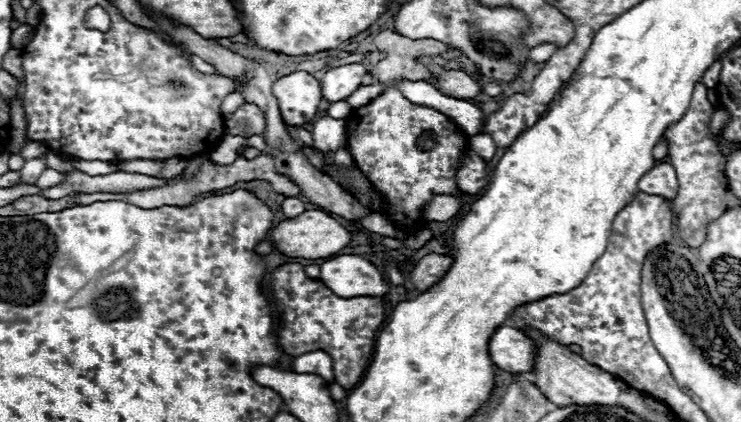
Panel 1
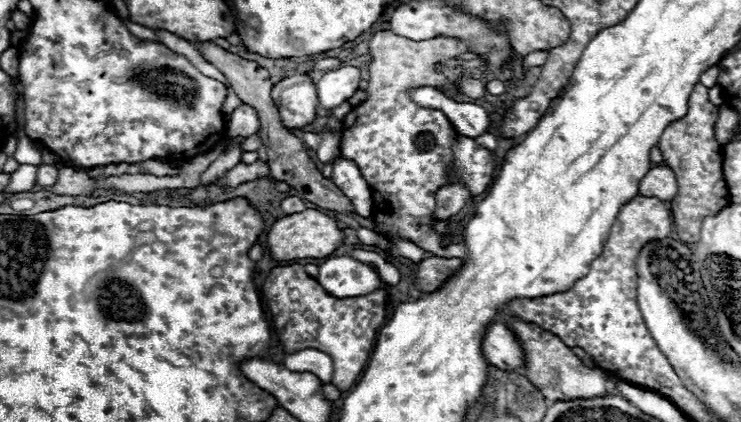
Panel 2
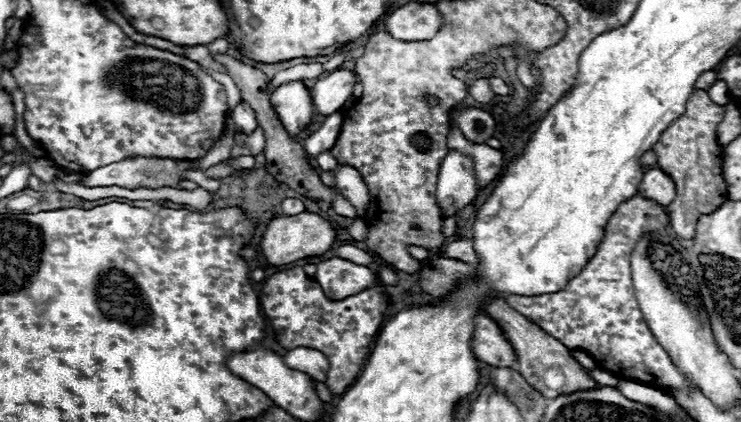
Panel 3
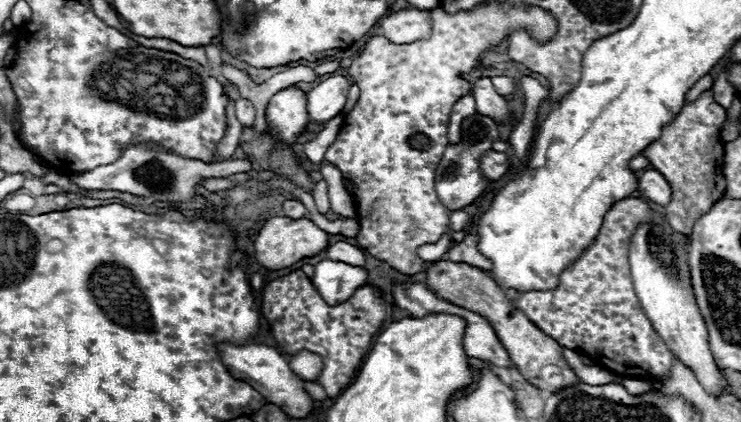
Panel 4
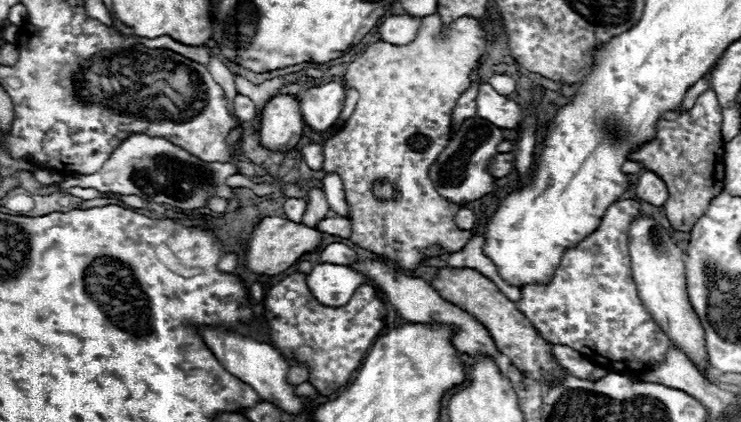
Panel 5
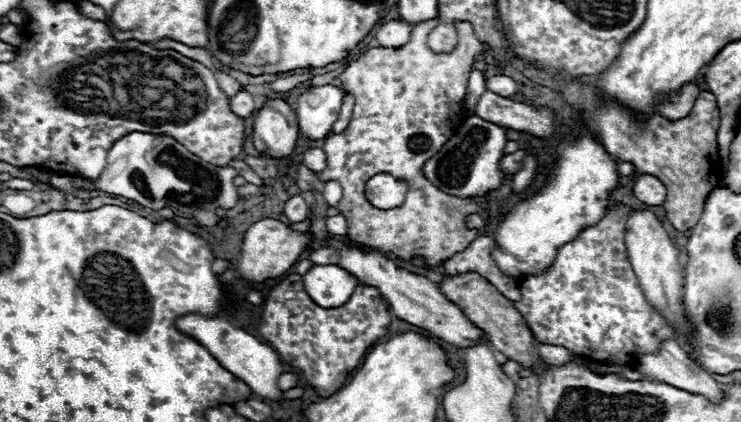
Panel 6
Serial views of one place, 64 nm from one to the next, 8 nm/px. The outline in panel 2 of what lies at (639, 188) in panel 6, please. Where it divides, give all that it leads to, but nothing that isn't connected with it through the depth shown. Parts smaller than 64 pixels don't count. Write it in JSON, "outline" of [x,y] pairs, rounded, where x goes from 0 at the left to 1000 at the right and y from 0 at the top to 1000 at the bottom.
{"outline":[[[891,389],[883,393],[866,427],[864,427],[864,450],[866,464],[885,464],[896,479],[907,479],[907,469],[915,455],[915,436],[912,436],[912,417],[907,408],[904,393]]]}

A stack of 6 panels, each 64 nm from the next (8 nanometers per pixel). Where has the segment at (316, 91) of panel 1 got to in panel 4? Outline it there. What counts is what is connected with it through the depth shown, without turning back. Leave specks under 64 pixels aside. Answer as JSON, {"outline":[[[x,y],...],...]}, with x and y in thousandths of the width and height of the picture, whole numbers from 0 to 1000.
{"outline":[[[399,204],[381,209],[364,232],[359,251],[359,284],[364,313],[375,318],[386,341],[397,341],[418,284],[413,223]]]}

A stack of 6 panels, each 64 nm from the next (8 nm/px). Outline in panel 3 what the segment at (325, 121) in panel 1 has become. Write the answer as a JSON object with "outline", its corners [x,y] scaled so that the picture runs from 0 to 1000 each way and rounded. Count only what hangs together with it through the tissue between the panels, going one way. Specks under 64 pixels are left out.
{"outline":[[[445,351],[437,355],[437,360],[432,360],[432,365],[426,370],[426,379],[429,379],[429,389],[432,389],[435,403],[451,403],[451,398],[453,398],[453,374],[448,370]]]}

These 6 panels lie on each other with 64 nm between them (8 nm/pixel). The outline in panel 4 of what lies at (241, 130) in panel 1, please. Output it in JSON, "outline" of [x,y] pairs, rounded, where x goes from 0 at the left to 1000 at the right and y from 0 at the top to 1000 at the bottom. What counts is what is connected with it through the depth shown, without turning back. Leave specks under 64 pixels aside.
{"outline":[[[324,232],[316,256],[318,256],[318,280],[321,280],[321,289],[324,289],[329,303],[332,303],[332,299],[343,299],[345,261],[343,261],[343,251],[340,251],[337,237]]]}

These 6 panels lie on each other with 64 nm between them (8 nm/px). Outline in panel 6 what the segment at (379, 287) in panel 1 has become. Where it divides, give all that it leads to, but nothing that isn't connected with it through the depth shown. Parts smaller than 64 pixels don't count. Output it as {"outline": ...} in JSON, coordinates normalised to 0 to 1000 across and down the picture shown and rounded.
{"outline":[[[424,626],[410,649],[410,687],[435,730],[456,730],[459,720],[467,720],[480,678],[483,664],[472,645],[451,626]]]}

